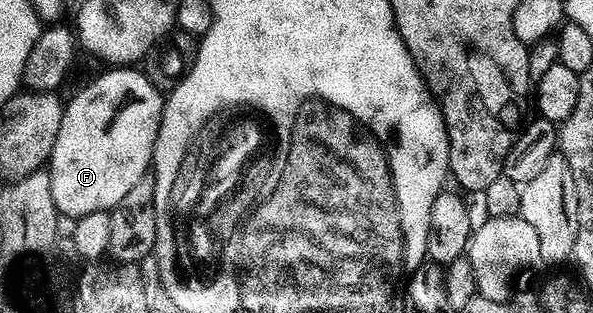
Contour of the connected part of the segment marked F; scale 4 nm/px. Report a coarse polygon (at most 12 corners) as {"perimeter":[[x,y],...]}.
{"perimeter":[[112,67],[67,98],[54,201],[111,211],[149,176],[165,98]]}

